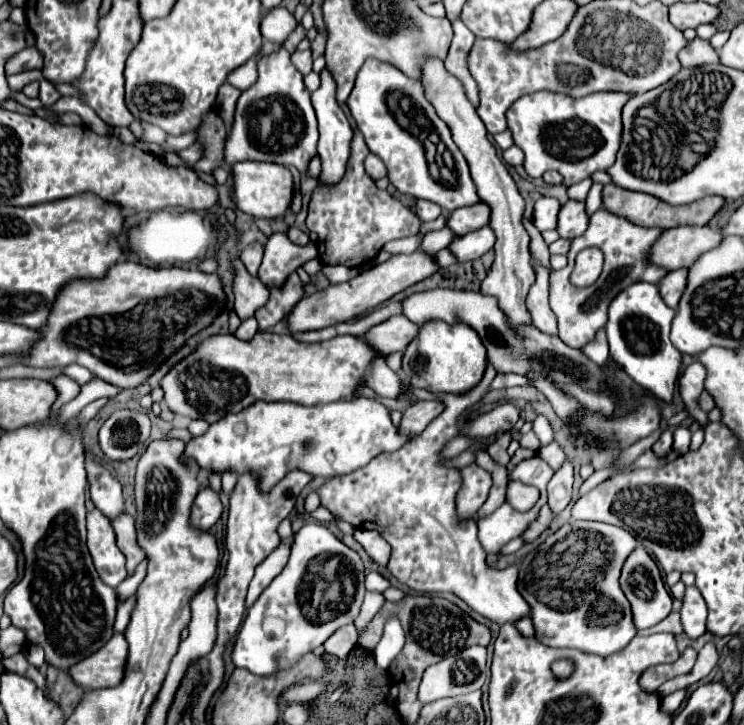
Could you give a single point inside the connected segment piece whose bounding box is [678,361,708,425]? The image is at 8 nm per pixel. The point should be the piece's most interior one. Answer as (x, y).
(691, 382)

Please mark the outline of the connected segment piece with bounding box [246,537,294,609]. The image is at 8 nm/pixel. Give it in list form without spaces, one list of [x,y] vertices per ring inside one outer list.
[[[288,537],[284,539],[272,553],[270,557],[266,557],[258,567],[256,567],[256,573],[250,581],[250,587],[248,587],[248,595],[246,595],[246,609],[250,609],[250,605],[258,599],[258,595],[272,583],[272,579],[282,573],[286,561],[288,561],[288,555],[290,555],[290,545],[292,545],[292,539],[294,537]]]

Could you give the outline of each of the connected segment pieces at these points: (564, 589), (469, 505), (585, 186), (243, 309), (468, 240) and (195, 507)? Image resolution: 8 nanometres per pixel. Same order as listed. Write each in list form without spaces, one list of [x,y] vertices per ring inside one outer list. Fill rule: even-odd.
[[[574,521],[562,525],[556,535],[548,535],[546,543],[540,543],[538,553],[528,553],[520,565],[518,591],[530,605],[530,617],[536,629],[536,639],[556,649],[578,649],[594,655],[612,655],[624,649],[636,635],[632,621],[630,603],[624,597],[618,579],[626,557],[636,549],[636,539],[622,527],[596,523],[596,521]],[[580,561],[602,561],[602,565],[580,565]]]
[[[468,465],[462,469],[462,489],[458,495],[460,519],[474,516],[486,501],[492,485],[492,477],[478,465]]]
[[[588,177],[588,179],[584,179],[584,181],[580,181],[580,183],[572,185],[572,187],[568,187],[568,197],[576,199],[576,201],[584,201],[586,195],[588,195],[588,191],[590,191],[590,187],[592,187],[592,179]]]
[[[236,261],[236,281],[234,281],[234,311],[236,315],[246,321],[254,317],[256,309],[268,303],[270,291],[268,287],[258,279],[250,277],[248,271],[240,261]]]
[[[482,227],[478,231],[466,233],[460,239],[456,239],[450,245],[450,249],[458,257],[458,261],[464,263],[464,261],[472,261],[472,259],[478,259],[484,253],[488,253],[496,243],[494,239],[496,239],[496,235],[492,233],[492,229],[490,227]]]
[[[202,489],[190,509],[190,525],[194,529],[200,531],[208,531],[222,513],[222,503],[220,503],[220,495],[214,493],[212,489]]]

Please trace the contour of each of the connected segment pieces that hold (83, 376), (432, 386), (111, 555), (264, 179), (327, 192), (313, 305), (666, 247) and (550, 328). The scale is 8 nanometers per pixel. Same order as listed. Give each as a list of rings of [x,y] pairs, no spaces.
[[[70,365],[70,367],[64,367],[62,369],[64,371],[64,375],[68,375],[68,377],[72,377],[78,385],[86,385],[88,381],[92,381],[92,373],[88,371],[88,369],[84,369],[84,367],[78,367],[78,365]]]
[[[428,321],[420,327],[420,333],[412,345],[408,345],[402,359],[402,369],[408,375],[410,385],[418,389],[462,395],[482,381],[486,369],[486,349],[478,333],[464,323],[448,325],[444,321]]]
[[[92,509],[88,513],[88,551],[94,559],[94,567],[100,579],[106,585],[118,587],[126,579],[124,555],[116,547],[112,523],[98,509]]]
[[[242,161],[232,165],[234,175],[234,203],[244,213],[258,219],[284,217],[290,211],[290,203],[294,199],[294,179],[288,167],[276,163],[258,163],[258,161]]]
[[[354,131],[352,153],[344,177],[336,185],[316,185],[312,191],[306,225],[318,235],[318,259],[324,265],[360,267],[372,261],[384,243],[416,235],[420,229],[420,219],[410,207],[374,185],[362,165],[366,155],[368,147],[364,145],[364,137],[360,137],[360,131]]]
[[[418,247],[414,253],[410,255],[392,255],[386,263],[380,263],[368,271],[362,271],[360,275],[356,275],[354,279],[346,281],[346,283],[338,283],[338,285],[330,285],[322,291],[316,291],[314,295],[302,299],[294,311],[290,313],[290,333],[298,333],[298,331],[312,331],[312,329],[322,329],[328,327],[332,323],[338,321],[350,321],[352,317],[358,317],[374,307],[378,307],[380,303],[388,301],[390,297],[402,293],[404,289],[412,287],[418,281],[424,281],[426,277],[434,275],[438,271],[438,263],[436,257],[432,253],[426,253],[422,247]]]
[[[674,227],[662,233],[650,255],[656,265],[666,267],[668,271],[692,267],[700,253],[714,249],[722,239],[722,233],[712,227]]]
[[[534,263],[534,271],[536,271],[536,281],[526,297],[526,307],[532,317],[532,325],[544,333],[558,335],[556,315],[552,313],[548,303],[548,269]]]

